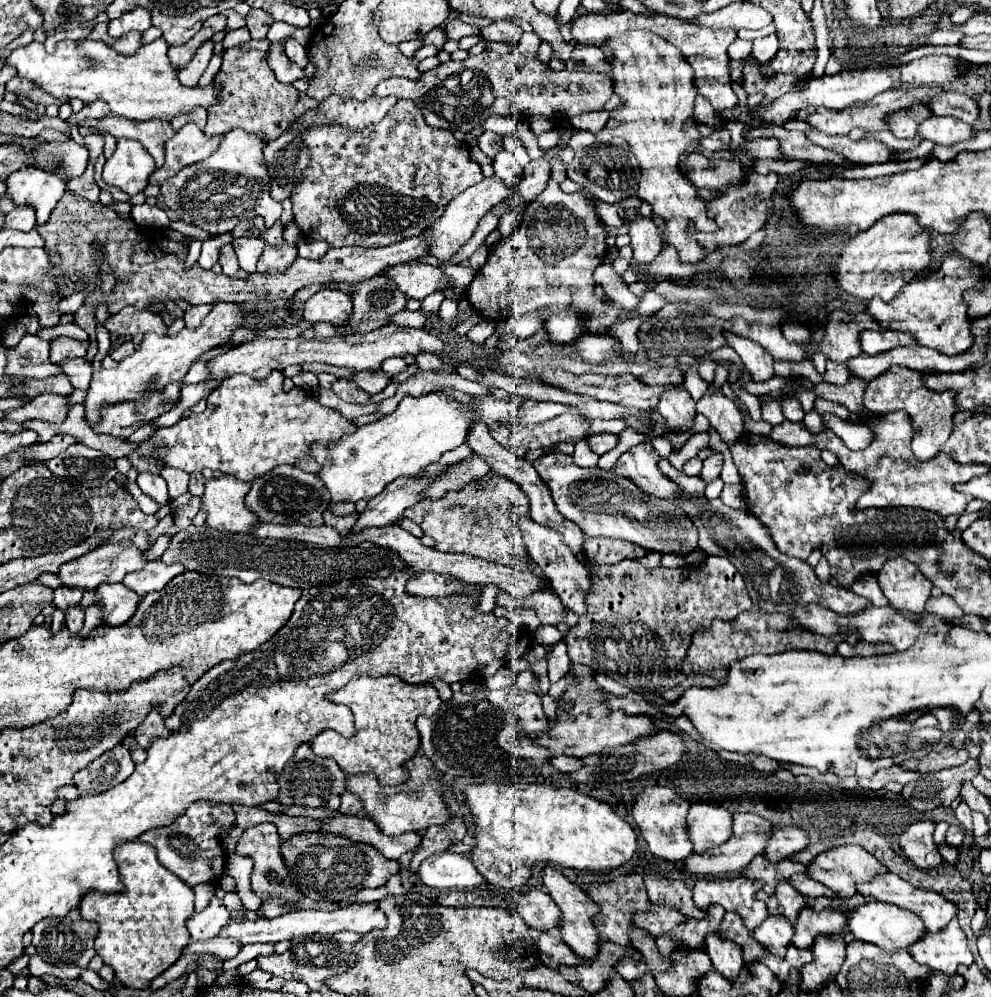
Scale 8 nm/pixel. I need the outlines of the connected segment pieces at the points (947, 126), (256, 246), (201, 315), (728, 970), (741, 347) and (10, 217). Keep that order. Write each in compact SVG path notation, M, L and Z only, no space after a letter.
M930 117L920 125L922 139L928 139L938 145L956 145L960 141L966 141L974 135L974 129L954 117Z
M240 237L240 239L232 241L232 245L234 245L234 251L236 251L236 255L238 255L240 267L242 267L244 271L248 271L248 273L254 273L256 263L258 263L258 259L260 259L264 247L266 247L264 239Z
M209 304L191 306L184 312L185 326L189 329L198 327L203 319L206 317L206 315L210 312L210 310L211 305Z
M708 933L704 939L704 951L708 953L716 971L720 971L726 979L736 979L740 969L744 967L742 947L734 941L722 939L718 933Z
M730 333L726 335L726 339L728 339L728 345L740 355L753 382L764 382L775 376L774 359L760 345L756 345L750 339L730 335Z
M20 205L6 215L6 227L18 231L30 231L36 227L36 211L32 205Z

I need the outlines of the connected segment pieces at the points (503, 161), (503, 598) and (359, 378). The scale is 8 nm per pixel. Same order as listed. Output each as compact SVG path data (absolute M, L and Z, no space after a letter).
M500 149L498 155L494 157L494 171L496 171L496 177L500 177L504 185L508 185L510 189L512 185L514 187L518 185L518 179L522 175L522 167L518 165L516 157L506 149Z
M500 589L496 597L496 605L534 609L540 621L550 623L550 625L556 625L558 621L562 621L562 609L564 609L560 597L548 591L534 591L528 597L512 597L512 593L508 593L506 589Z
M376 371L376 373L352 373L350 381L354 381L360 389L368 391L368 393L380 393L388 383L390 377L384 371Z

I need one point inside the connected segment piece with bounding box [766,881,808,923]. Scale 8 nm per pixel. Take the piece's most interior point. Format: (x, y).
(786, 901)

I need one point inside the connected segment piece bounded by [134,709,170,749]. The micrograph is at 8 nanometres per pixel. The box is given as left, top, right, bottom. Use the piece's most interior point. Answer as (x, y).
(152, 727)

